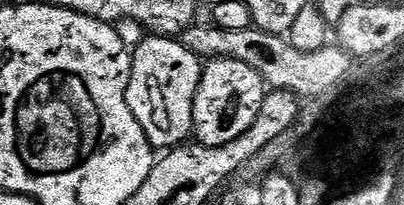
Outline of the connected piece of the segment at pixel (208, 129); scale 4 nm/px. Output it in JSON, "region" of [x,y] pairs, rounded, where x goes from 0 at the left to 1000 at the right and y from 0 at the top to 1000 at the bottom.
{"region":[[[517,288],[498,337],[483,459],[478,668],[512,717],[550,717],[624,615],[658,463],[658,415],[634,341],[584,288]]]}

